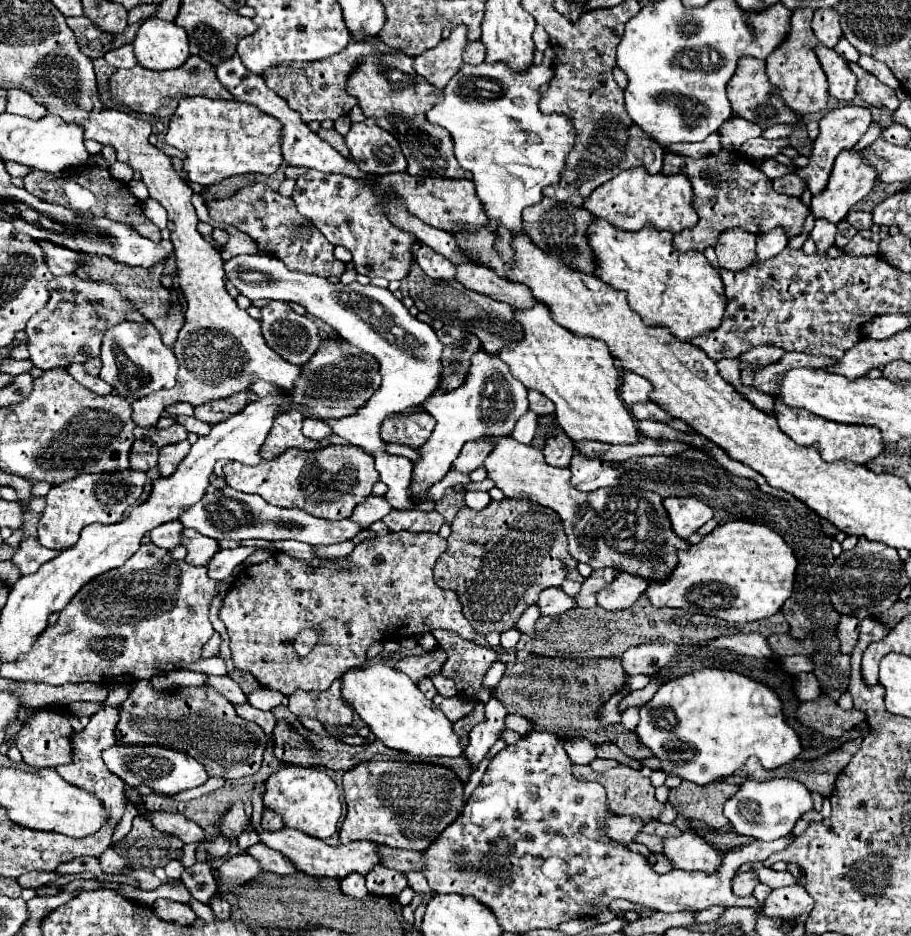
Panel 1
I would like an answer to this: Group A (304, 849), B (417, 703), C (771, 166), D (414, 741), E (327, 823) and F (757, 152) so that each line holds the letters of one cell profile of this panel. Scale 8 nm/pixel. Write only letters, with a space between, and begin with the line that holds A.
A
B D
C
E
F

